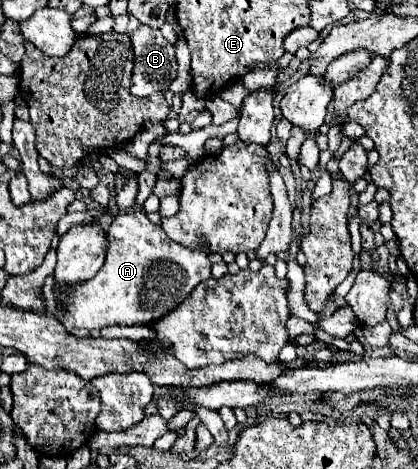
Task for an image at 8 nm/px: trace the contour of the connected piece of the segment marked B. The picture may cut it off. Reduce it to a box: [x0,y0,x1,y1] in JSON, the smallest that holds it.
[130,26,178,98]

